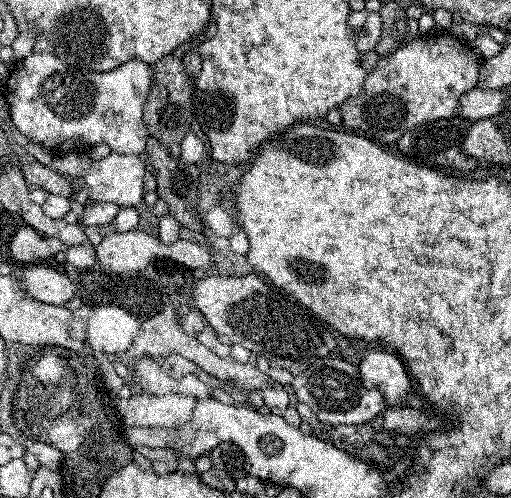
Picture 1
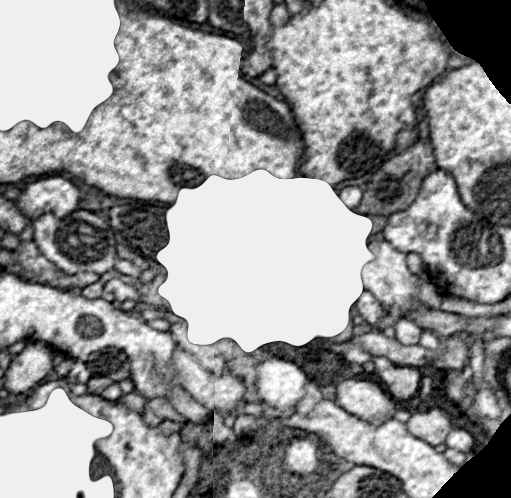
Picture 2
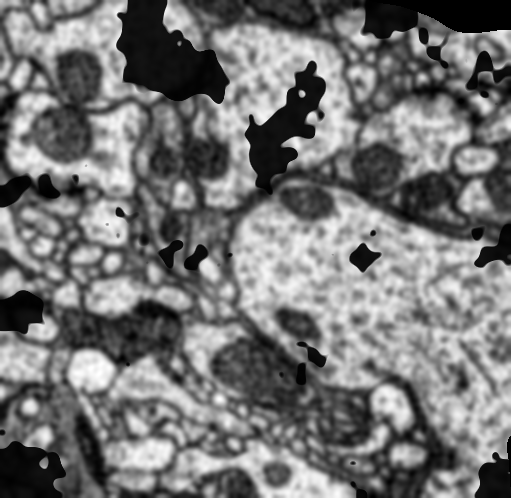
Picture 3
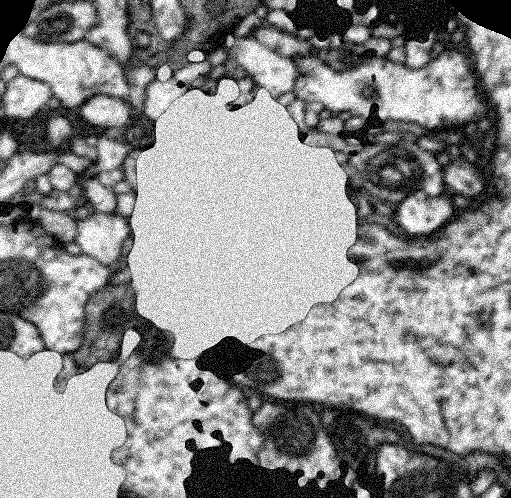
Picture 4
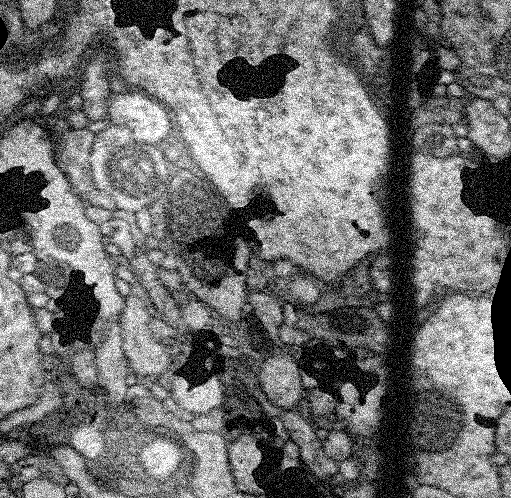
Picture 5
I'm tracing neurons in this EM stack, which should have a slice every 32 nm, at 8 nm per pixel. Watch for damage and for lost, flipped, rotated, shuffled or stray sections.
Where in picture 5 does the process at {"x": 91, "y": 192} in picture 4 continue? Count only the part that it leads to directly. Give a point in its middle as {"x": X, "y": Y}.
{"x": 321, "y": 398}

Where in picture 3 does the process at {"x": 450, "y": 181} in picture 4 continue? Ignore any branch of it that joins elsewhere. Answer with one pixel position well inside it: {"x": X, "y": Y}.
{"x": 406, "y": 455}

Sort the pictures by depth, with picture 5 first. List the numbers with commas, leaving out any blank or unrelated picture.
5, 2, 1, 3, 4

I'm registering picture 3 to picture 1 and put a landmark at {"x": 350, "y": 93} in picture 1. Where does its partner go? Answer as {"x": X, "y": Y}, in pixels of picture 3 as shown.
{"x": 342, "y": 146}

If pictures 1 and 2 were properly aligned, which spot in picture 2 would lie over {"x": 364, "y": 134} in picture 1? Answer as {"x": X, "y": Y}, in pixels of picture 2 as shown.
{"x": 235, "y": 35}

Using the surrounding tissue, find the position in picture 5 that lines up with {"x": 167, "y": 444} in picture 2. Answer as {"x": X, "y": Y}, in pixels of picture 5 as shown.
{"x": 41, "y": 375}

